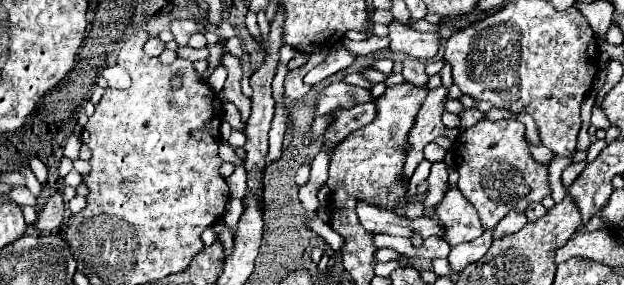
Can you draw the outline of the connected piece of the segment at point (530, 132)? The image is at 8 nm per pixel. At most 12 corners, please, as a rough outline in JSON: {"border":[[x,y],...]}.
{"border":[[518,113],[514,119],[525,124],[529,144],[541,143],[538,129],[531,115]]}

